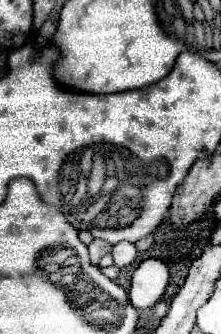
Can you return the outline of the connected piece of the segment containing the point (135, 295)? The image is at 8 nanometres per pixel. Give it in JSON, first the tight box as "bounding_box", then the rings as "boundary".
{"bounding_box":[131,259,169,311],"boundary":[[[145,259],[131,277],[131,305],[139,311],[153,309],[169,285],[169,267],[159,259]]]}

